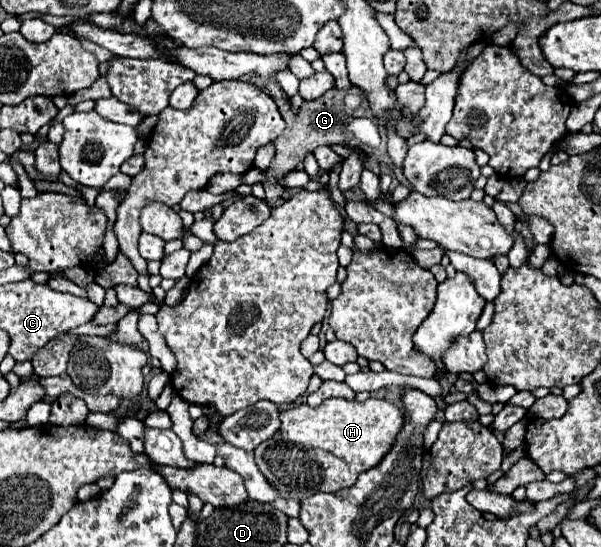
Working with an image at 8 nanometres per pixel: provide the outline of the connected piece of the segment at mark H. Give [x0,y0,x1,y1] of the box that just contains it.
[255,398,403,500]

